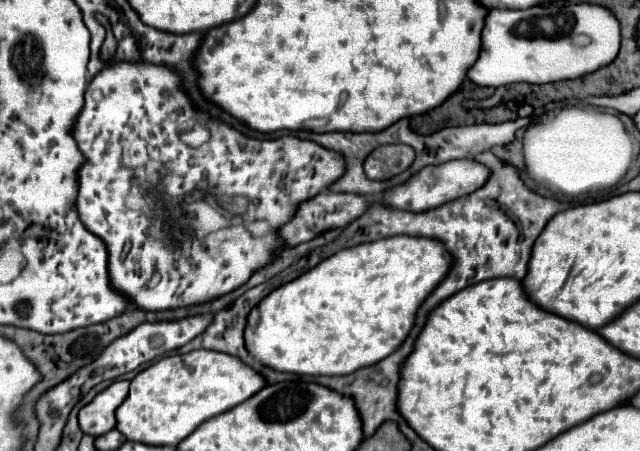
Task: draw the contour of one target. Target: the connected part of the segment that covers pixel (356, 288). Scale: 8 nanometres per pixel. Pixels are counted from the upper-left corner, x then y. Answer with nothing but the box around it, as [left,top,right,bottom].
[243,236,447,376]

